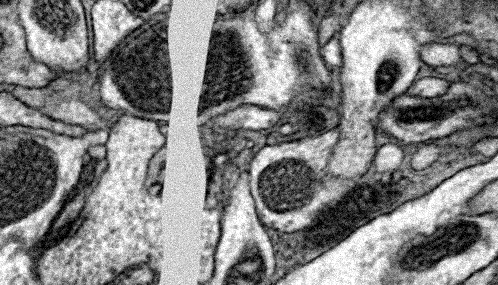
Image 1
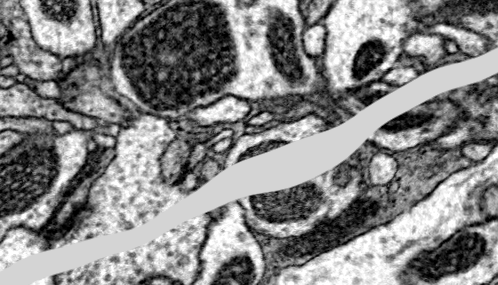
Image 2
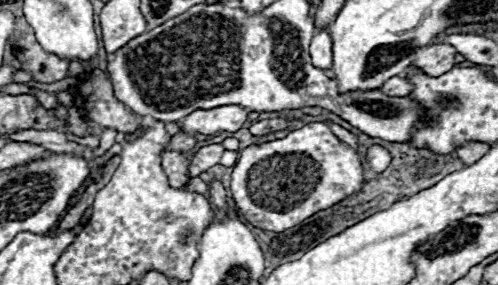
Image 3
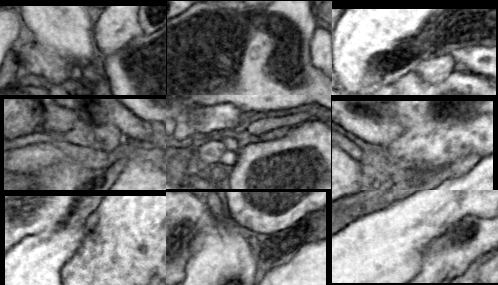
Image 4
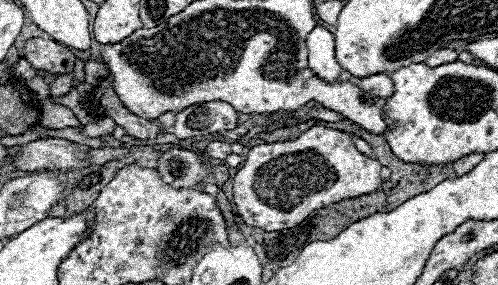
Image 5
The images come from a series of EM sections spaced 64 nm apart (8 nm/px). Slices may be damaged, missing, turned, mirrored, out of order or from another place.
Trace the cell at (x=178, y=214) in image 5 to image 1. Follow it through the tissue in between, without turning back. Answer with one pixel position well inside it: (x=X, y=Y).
(x=119, y=225)

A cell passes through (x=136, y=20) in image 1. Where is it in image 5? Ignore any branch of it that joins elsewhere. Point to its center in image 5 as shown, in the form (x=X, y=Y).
(x=118, y=19)

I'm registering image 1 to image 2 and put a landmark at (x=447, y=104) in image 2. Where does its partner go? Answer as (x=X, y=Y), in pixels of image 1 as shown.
(x=460, y=96)

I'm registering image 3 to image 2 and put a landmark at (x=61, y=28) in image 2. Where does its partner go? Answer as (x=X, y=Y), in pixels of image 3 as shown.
(x=65, y=37)

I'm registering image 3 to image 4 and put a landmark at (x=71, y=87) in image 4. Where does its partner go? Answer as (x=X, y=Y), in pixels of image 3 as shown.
(x=72, y=82)

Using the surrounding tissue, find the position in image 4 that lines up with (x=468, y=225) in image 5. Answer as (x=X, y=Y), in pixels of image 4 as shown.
(x=467, y=223)

